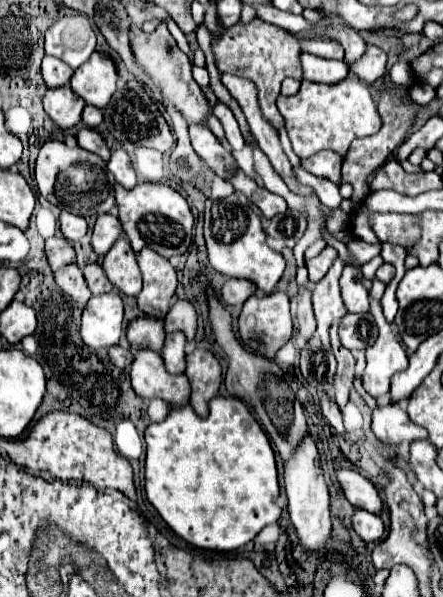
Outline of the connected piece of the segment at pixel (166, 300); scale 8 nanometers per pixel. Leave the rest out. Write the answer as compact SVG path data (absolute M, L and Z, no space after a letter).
M148 247L138 253L138 265L144 277L144 287L138 295L138 307L148 317L164 319L170 309L170 299L176 291L176 269L168 259L150 251Z

